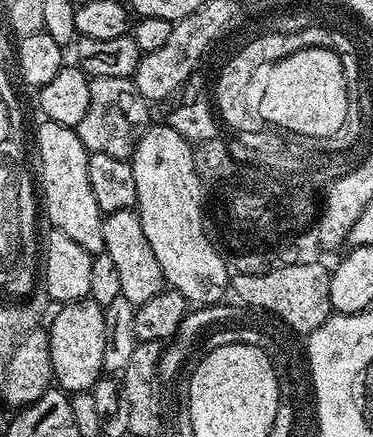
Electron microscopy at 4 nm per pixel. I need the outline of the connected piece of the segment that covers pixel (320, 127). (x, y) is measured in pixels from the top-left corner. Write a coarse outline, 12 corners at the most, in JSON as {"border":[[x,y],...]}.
{"border":[[303,48],[268,71],[265,125],[326,138],[348,124],[342,62]]}

